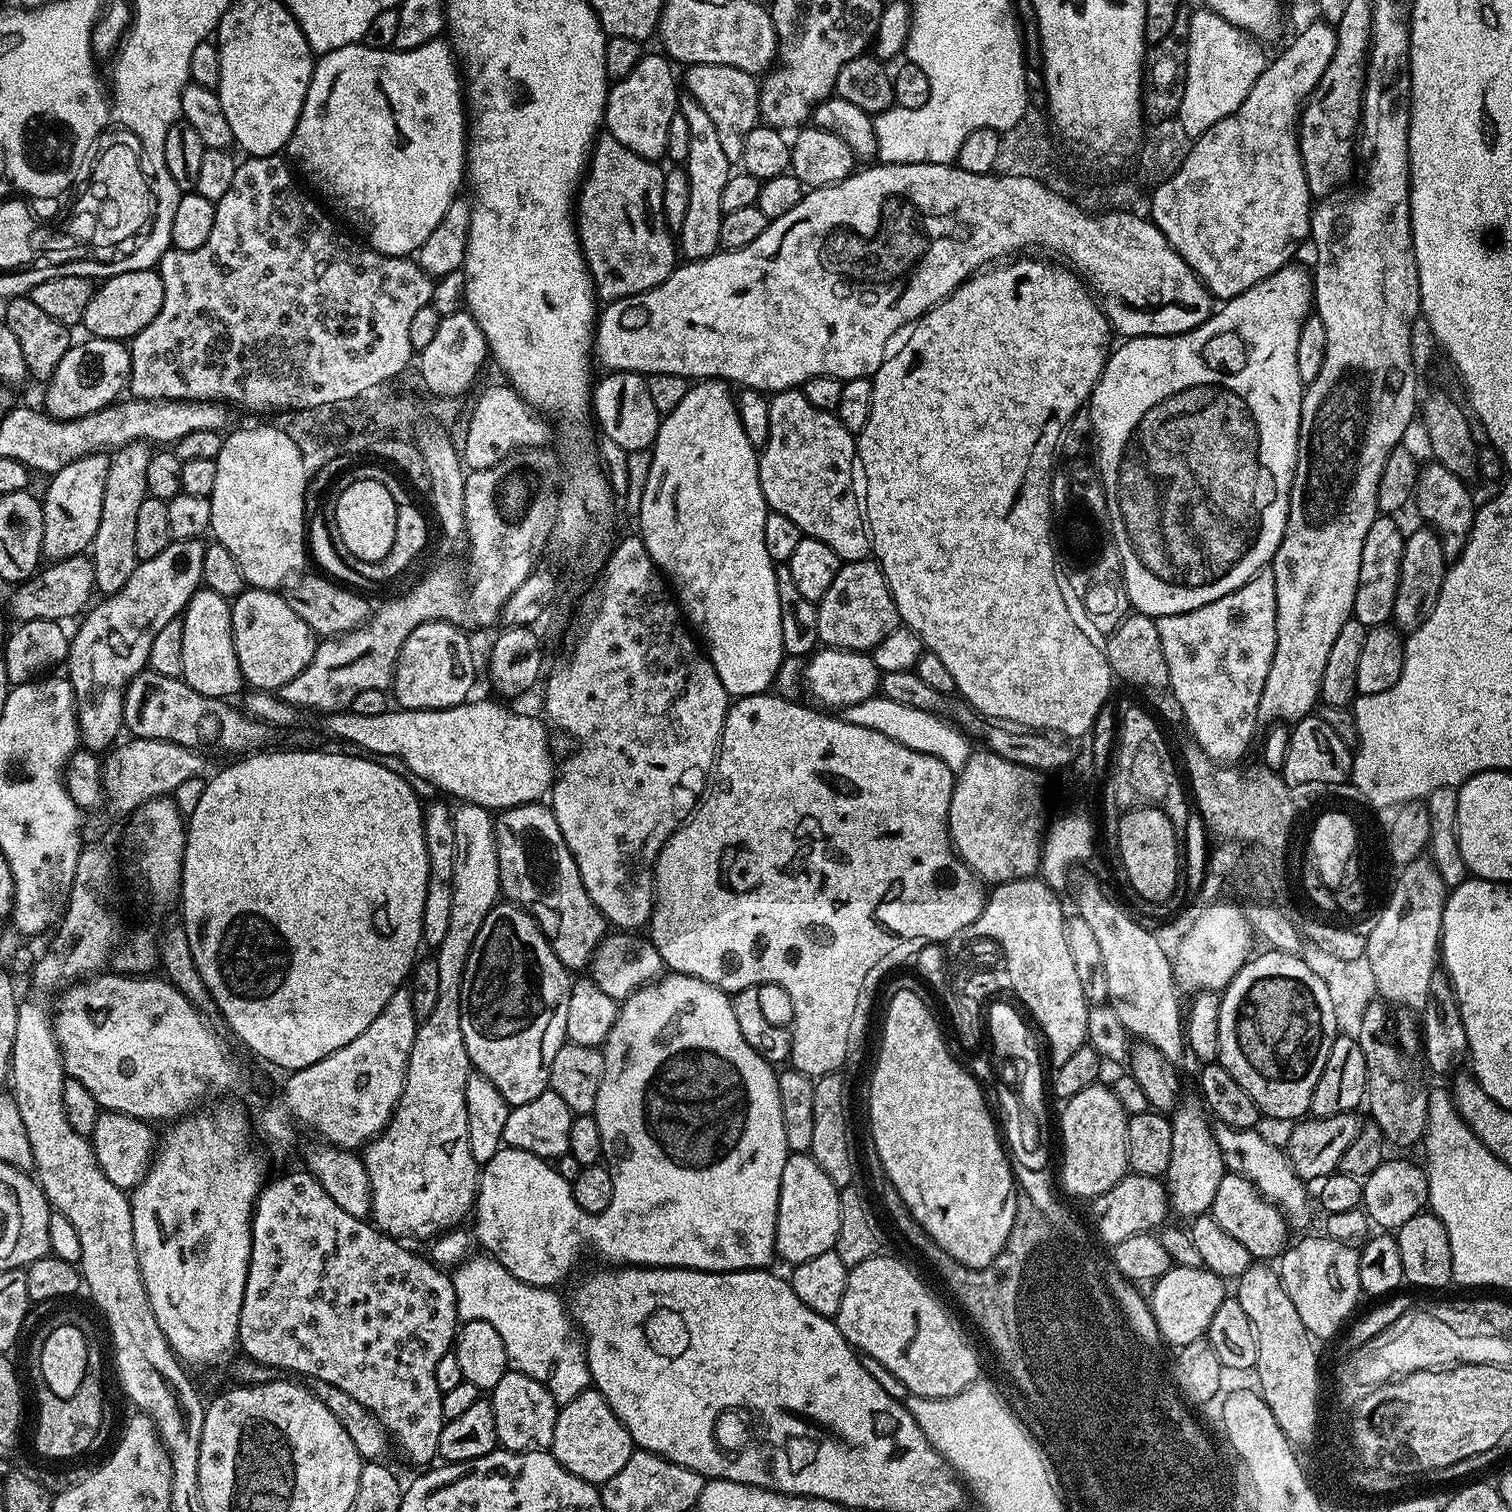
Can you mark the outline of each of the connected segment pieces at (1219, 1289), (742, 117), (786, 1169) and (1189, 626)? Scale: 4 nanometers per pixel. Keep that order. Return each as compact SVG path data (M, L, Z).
M1171 1267L1166 1274L1151 1285L1150 1307L1152 1317L1160 1331L1161 1341L1165 1345L1173 1344L1173 1349L1185 1348L1190 1342L1201 1339L1207 1333L1210 1322L1226 1299L1225 1281L1208 1268Z
M694 64L685 72L688 73L682 76L682 84L688 87L685 88L687 95L693 96L698 106L702 106L702 110L706 110L706 115L714 121L728 161L734 166L739 165L746 134L750 134L760 120L760 84L757 77L725 64Z
M794 1152L786 1158L786 1166L782 1166L782 1186L778 1190L778 1222L776 1223L776 1256L784 1259L788 1266L806 1262L810 1258L818 1258L818 1254L826 1254L836 1247L838 1238L838 1222L840 1221L840 1189L818 1166L811 1154Z
M1271 567L1263 568L1250 582L1238 586L1230 594L1210 602L1206 606L1198 606L1198 610L1190 610L1173 616L1161 616L1156 620L1158 634L1162 638L1162 654L1166 654L1166 666L1168 667L1168 688L1192 731L1191 739L1198 745L1208 757L1221 766L1232 766L1248 752L1252 744L1252 735L1258 729L1258 702L1262 698L1262 686L1266 686L1266 674L1270 674L1270 662L1274 662L1274 646L1276 645L1276 591L1274 590L1274 574Z

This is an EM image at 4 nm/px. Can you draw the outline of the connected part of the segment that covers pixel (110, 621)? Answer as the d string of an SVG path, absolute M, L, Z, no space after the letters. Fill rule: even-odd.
M203 539L173 540L162 554L139 561L126 584L116 593L105 595L97 608L89 607L79 621L81 624L76 633L71 633L66 679L74 690L76 721L85 749L103 753L122 732L124 689L139 672L148 668L150 642L154 642L158 630L162 630L166 622L177 619L188 607L197 588L201 587L205 547Z

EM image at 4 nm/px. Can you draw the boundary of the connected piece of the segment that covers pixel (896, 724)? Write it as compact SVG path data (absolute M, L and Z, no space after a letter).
M879 694L843 709L842 716L854 726L866 726L870 730L878 730L878 734L886 734L886 738L910 750L930 754L946 762L946 766L950 766L953 770L964 768L974 751L973 745L968 745L969 737L951 719L945 718L939 712L914 710L914 706L902 706L899 702L890 702L890 698Z

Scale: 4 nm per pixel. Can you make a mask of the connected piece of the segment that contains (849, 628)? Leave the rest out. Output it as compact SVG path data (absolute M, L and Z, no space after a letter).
M872 558L841 563L830 590L826 590L824 597L816 604L816 613L819 643L851 652L868 652L876 648L886 634L902 624L884 572Z

